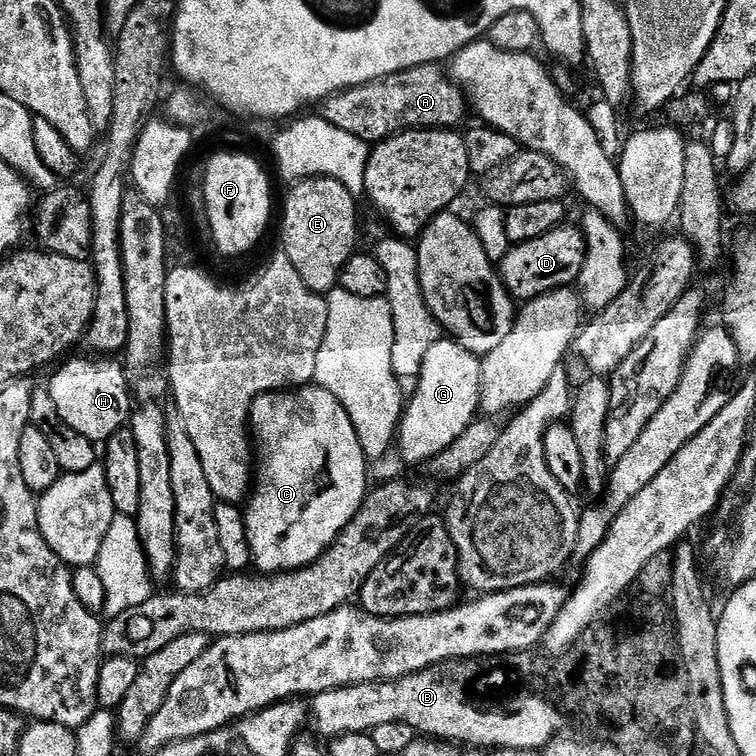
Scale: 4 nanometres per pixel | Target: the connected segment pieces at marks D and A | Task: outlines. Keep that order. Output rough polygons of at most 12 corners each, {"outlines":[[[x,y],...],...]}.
{"outlines":[[[579,227],[514,244],[498,264],[513,301],[579,281]],[[419,64],[327,96],[318,114],[369,146],[455,129],[461,87]]]}

